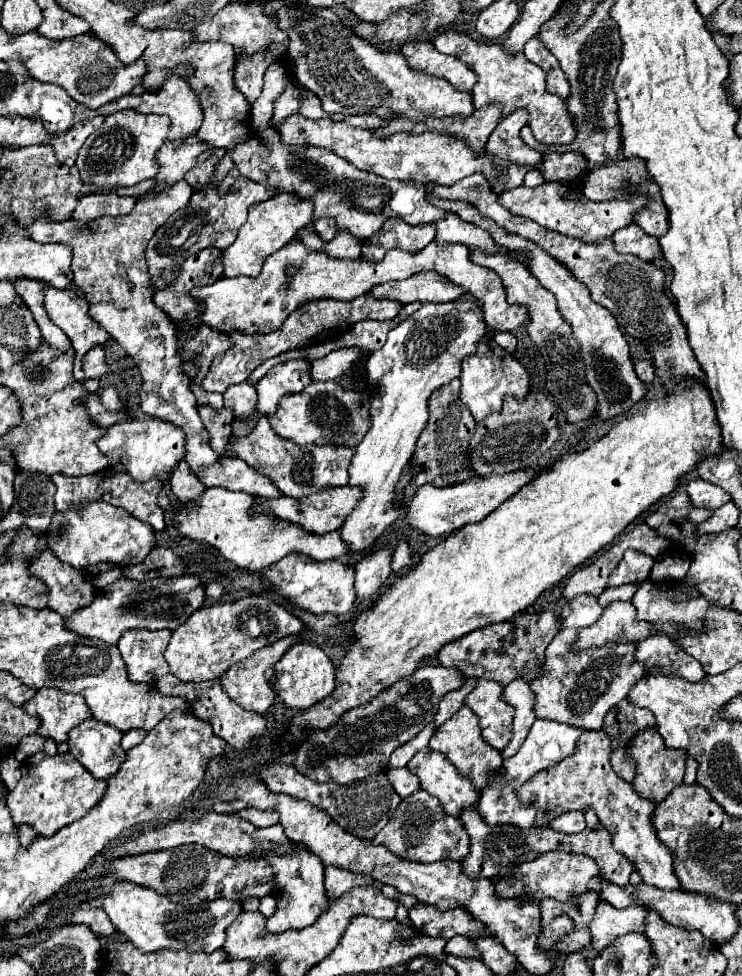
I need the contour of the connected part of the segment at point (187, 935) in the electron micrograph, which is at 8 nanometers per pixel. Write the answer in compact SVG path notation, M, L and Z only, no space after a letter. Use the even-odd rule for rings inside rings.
M114 883L112 889L98 897L102 901L102 909L108 913L114 927L126 935L140 951L152 953L160 949L176 949L176 951L206 951L212 953L220 949L226 941L226 927L242 913L238 901L202 901L198 907L184 907L180 903L170 901L164 895L158 895L154 889L146 889L134 883Z

